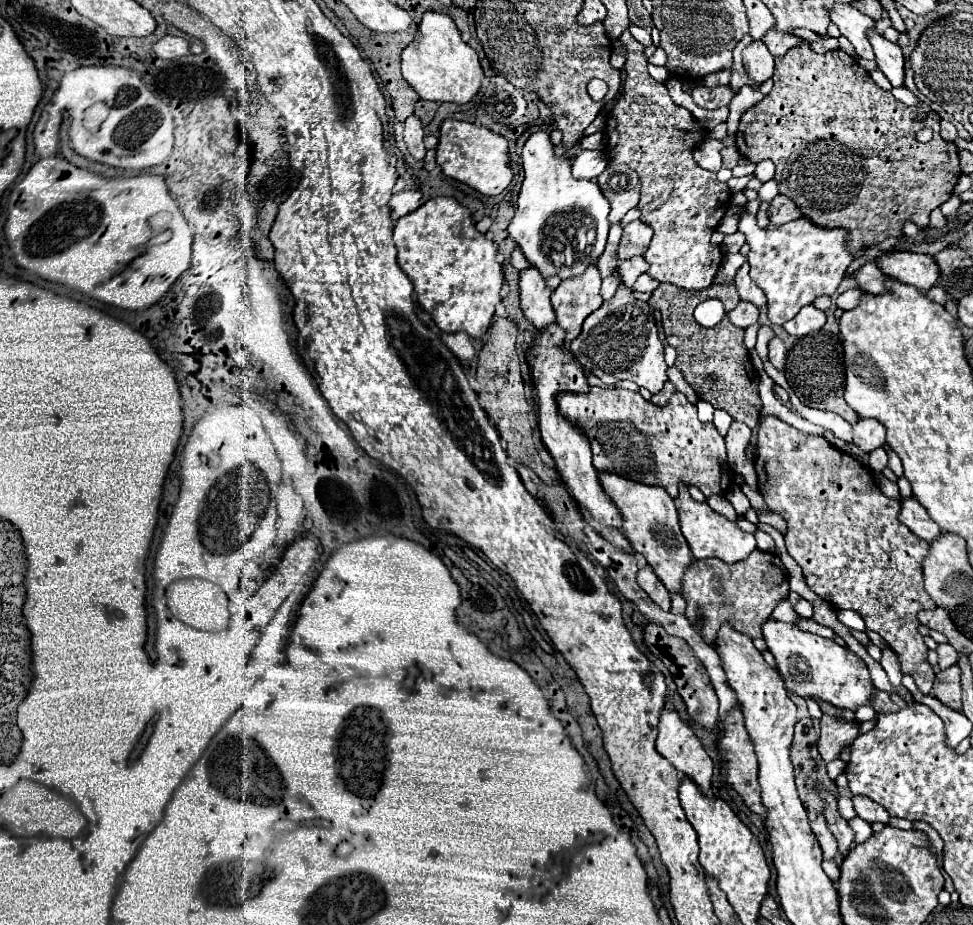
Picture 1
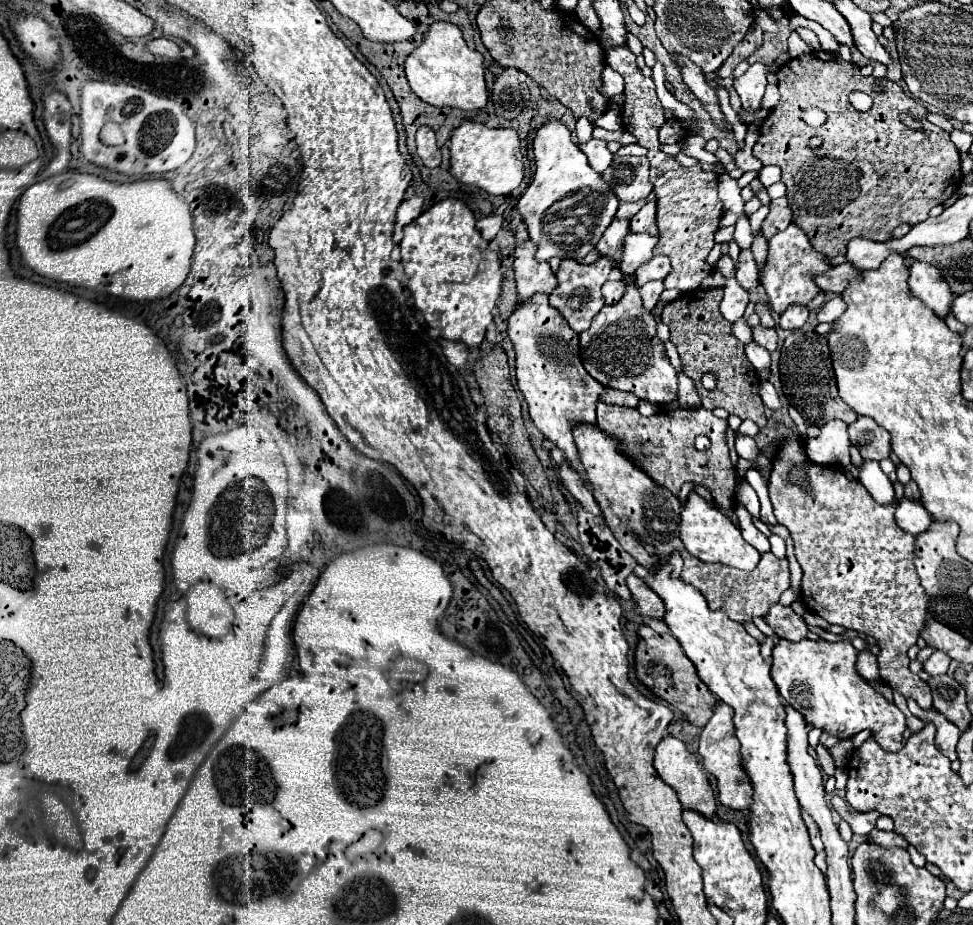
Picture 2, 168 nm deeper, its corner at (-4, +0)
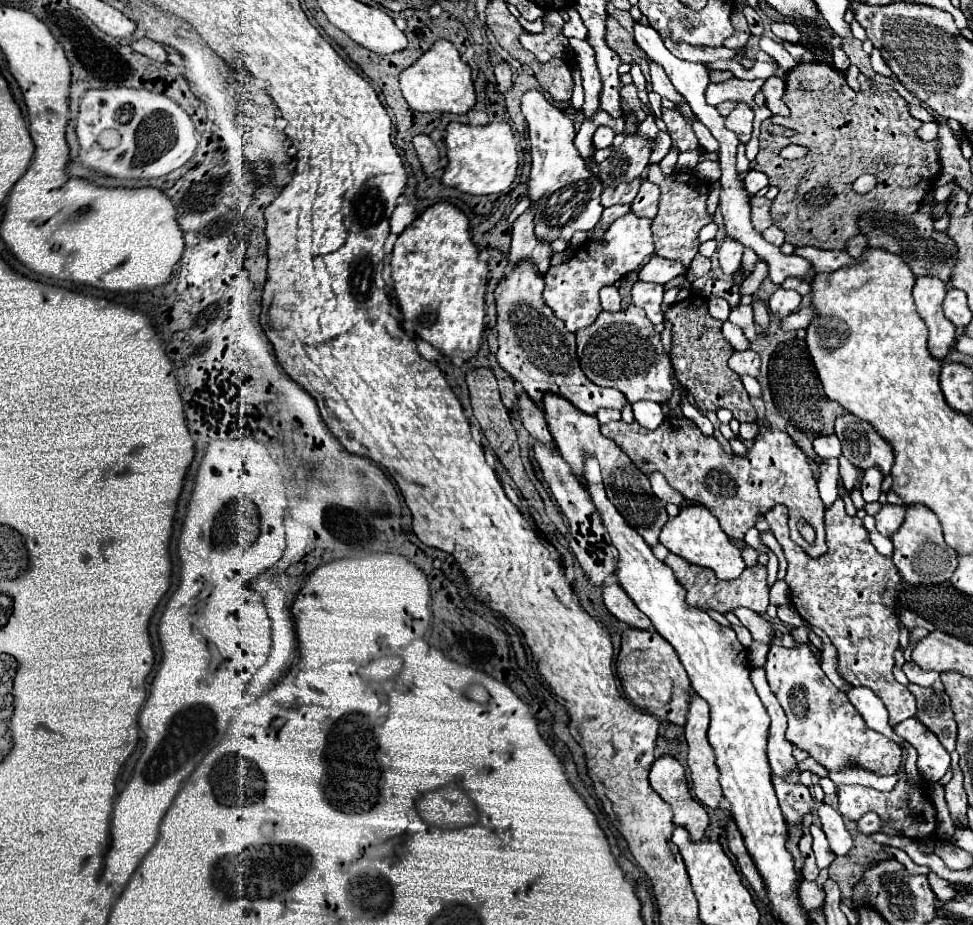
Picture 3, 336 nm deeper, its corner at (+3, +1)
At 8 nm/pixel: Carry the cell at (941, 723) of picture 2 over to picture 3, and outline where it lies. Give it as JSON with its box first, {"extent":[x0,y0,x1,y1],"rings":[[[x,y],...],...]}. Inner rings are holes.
{"extent":[894,717,950,783],"rings":[[[910,717],[894,725],[894,733],[916,747],[920,775],[930,783],[940,781],[950,767],[950,753],[946,753],[936,735],[922,723],[918,723],[916,717]]]}

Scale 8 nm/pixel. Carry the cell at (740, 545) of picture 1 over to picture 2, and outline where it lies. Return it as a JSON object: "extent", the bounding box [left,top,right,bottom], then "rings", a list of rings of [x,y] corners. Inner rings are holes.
{"extent":[681,492,761,572],"rings":[[[695,492],[689,494],[689,500],[681,510],[681,542],[691,556],[703,562],[721,562],[725,566],[733,566],[745,572],[753,570],[761,558],[759,552],[743,540],[741,530],[719,508],[715,508]]]}

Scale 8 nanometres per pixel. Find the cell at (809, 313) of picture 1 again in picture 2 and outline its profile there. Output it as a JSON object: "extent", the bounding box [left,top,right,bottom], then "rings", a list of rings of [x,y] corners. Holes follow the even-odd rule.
{"extent":[779,304,809,330],"rings":[[[793,304],[793,308],[787,308],[787,310],[781,314],[779,326],[781,326],[783,330],[795,330],[795,328],[801,328],[801,326],[807,322],[807,316],[809,316],[807,306]]]}

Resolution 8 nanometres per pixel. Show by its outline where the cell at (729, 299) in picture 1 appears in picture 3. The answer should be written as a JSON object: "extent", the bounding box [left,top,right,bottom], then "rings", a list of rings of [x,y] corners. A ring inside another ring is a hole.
{"extent":[664,295,756,423],"rings":[[[690,295],[688,299],[674,303],[664,313],[664,321],[670,321],[672,325],[672,367],[676,371],[678,381],[694,397],[696,407],[702,411],[716,411],[718,407],[726,407],[740,423],[754,423],[756,409],[750,403],[740,375],[728,367],[728,359],[734,355],[734,349],[720,333],[722,321],[714,319],[708,313],[708,301],[700,295]]]}

